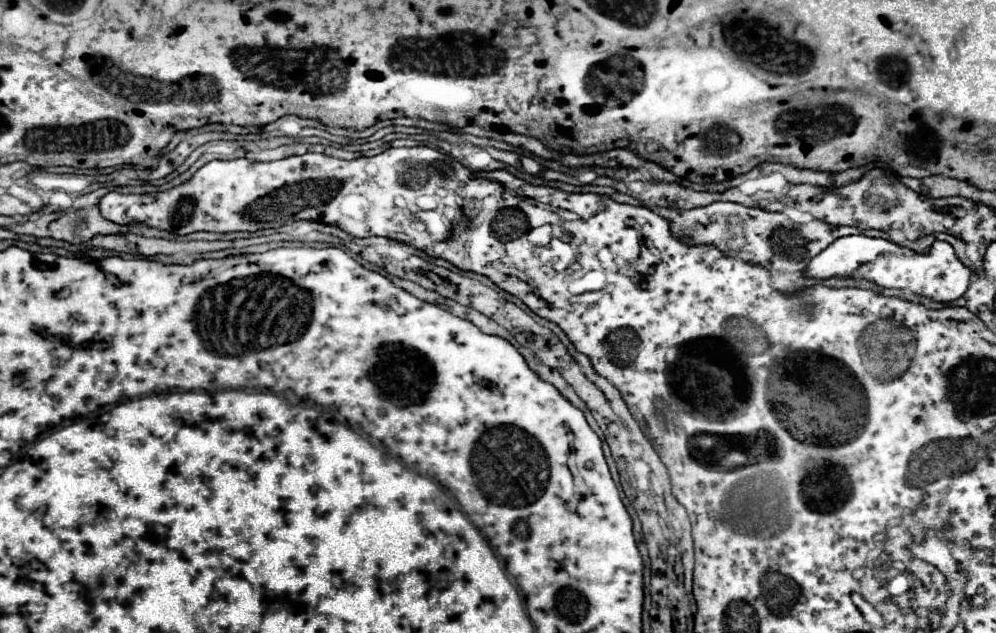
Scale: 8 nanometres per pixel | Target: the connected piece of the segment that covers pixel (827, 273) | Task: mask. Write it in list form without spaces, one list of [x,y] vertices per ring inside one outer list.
[[[843,236],[831,242],[821,254],[817,254],[809,266],[803,270],[805,278],[815,280],[827,280],[833,276],[847,276],[853,274],[861,264],[867,264],[867,280],[875,282],[879,288],[897,288],[897,290],[909,290],[917,296],[923,296],[927,300],[949,304],[963,296],[969,284],[969,268],[965,268],[959,258],[955,256],[955,250],[947,242],[935,242],[929,254],[915,254],[909,248],[897,246],[883,238],[869,238],[869,236]]]

